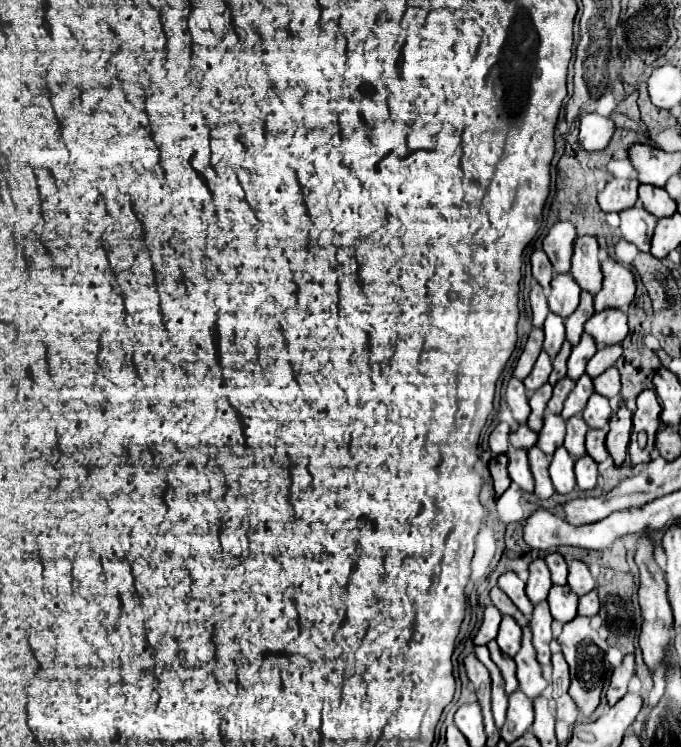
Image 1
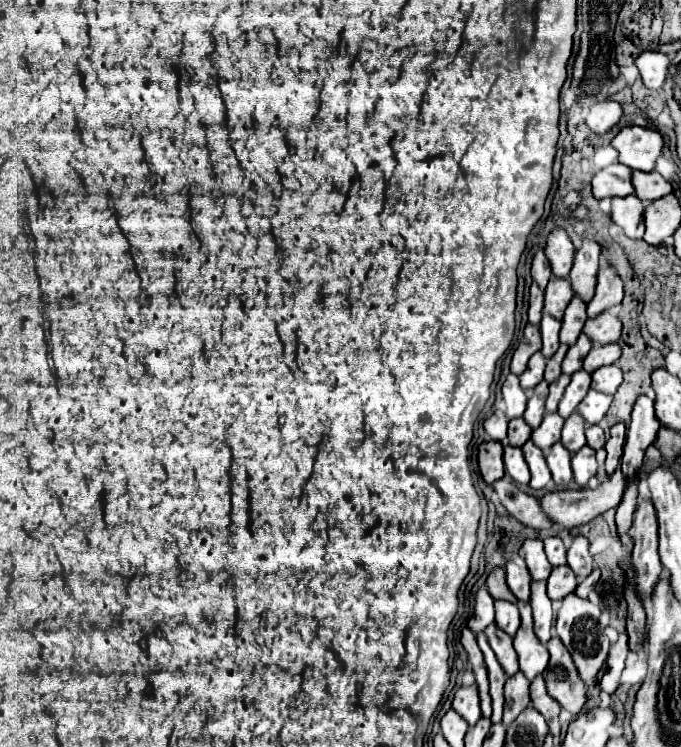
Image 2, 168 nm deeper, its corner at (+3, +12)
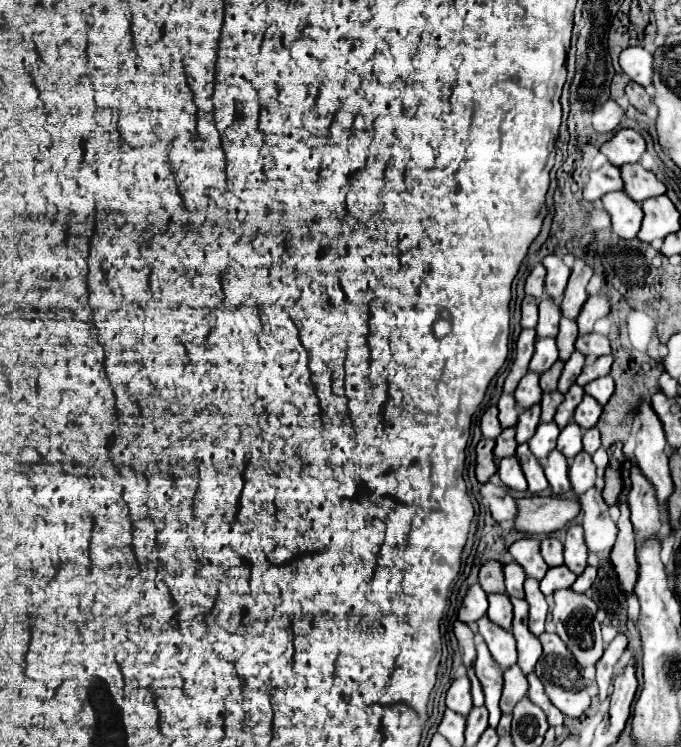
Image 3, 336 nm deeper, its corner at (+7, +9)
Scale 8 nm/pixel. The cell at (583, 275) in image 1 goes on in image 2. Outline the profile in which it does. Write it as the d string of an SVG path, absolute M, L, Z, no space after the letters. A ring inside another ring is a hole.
M584 238L582 246L574 254L570 282L572 282L574 292L584 302L588 302L594 296L596 274L598 274L598 256L600 256L600 246L596 240L590 240L590 238Z

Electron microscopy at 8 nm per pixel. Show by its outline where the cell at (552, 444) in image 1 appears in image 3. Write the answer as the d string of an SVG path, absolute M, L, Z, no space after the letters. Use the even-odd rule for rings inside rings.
M540 423L534 437L528 441L530 451L536 455L536 459L546 459L552 449L556 449L558 439L558 425L556 423Z

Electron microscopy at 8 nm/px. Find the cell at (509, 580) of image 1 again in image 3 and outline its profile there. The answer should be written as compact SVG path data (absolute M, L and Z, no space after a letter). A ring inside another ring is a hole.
M512 561L512 563L504 565L504 575L506 575L506 593L510 597L524 599L524 587L522 587L522 583L526 579L524 569L516 561Z

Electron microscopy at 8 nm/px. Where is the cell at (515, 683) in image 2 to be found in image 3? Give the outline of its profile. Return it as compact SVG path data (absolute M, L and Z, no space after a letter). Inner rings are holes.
M512 665L510 669L504 671L504 691L502 691L502 699L500 699L500 709L502 713L512 713L514 705L526 697L528 691L528 681L526 675L520 671L518 665Z

